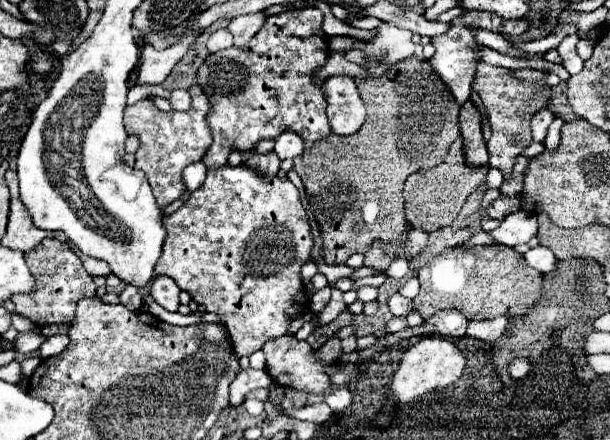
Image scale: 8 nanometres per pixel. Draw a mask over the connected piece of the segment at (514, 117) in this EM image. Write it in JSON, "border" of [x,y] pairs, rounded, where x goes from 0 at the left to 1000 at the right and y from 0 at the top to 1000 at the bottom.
{"border":[[[784,141],[780,150],[780,168],[777,168],[777,186],[774,186],[774,205],[780,205],[790,223],[790,236],[797,245],[797,259],[800,259],[800,273],[807,282],[807,314],[800,318],[800,345],[803,345],[803,377],[807,382],[820,382],[826,391],[826,405],[836,395],[839,377],[843,377],[843,359],[849,350],[856,350],[856,341],[869,327],[872,318],[872,300],[869,300],[869,268],[892,245],[895,236],[895,223],[902,209],[885,209],[885,195],[892,191],[875,191],[875,186],[859,186],[859,182],[849,182],[843,173],[833,168],[830,155],[816,155],[816,150],[803,150],[803,145],[793,145],[793,141]]]}

